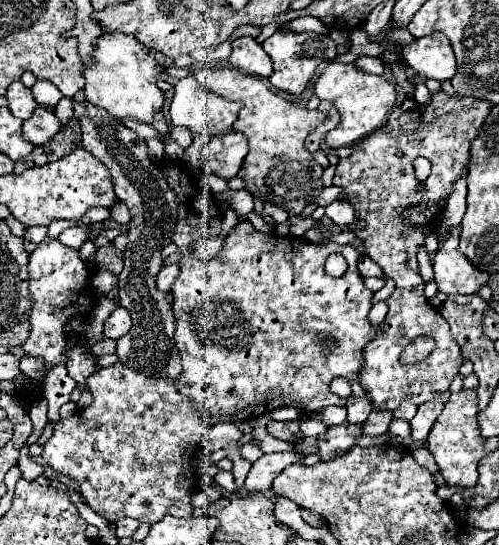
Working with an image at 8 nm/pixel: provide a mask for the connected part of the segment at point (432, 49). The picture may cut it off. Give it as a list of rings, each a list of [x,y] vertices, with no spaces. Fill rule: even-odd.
[[[443,33],[417,39],[403,49],[405,61],[423,77],[447,81],[457,73],[451,43]]]

